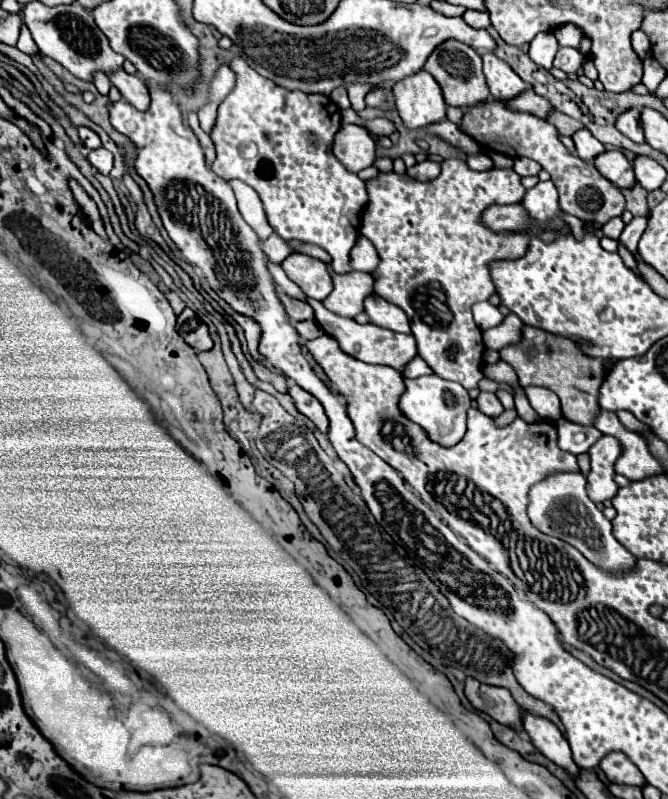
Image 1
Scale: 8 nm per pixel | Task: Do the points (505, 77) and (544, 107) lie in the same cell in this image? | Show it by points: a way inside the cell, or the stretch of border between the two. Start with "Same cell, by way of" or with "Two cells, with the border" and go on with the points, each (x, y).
Two cells, with the border (501, 101), (506, 99), (513, 99), (514, 97), (517, 97), (520, 93), (522, 93), (522, 91), (525, 91), (529, 88)

